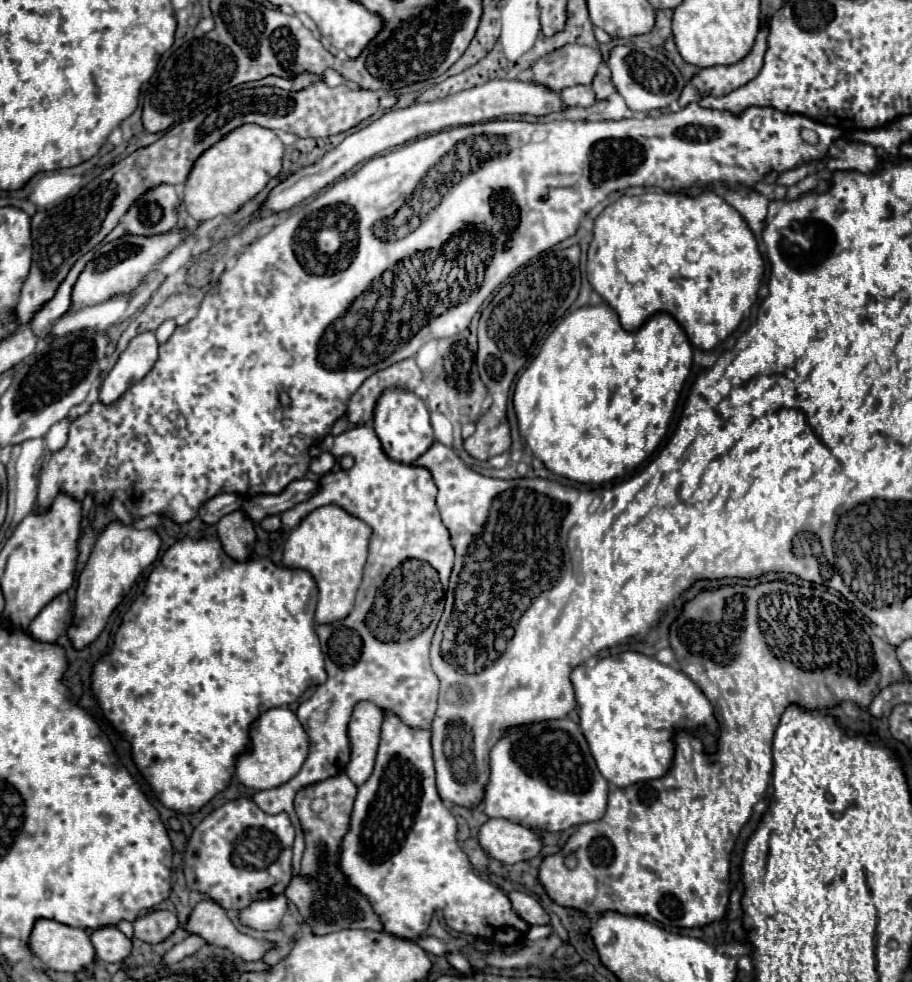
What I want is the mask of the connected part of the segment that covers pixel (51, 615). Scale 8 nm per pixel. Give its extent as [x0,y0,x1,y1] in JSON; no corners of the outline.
[29,594,69,642]

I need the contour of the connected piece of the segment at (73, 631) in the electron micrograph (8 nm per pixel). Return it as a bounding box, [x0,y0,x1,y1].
[69,520,161,648]

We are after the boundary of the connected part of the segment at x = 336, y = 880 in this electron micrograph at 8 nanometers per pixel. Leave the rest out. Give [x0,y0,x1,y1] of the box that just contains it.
[285,774,381,934]

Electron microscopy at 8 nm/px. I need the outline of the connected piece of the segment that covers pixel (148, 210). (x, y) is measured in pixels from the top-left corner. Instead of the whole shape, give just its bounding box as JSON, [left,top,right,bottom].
[105,186,179,242]

